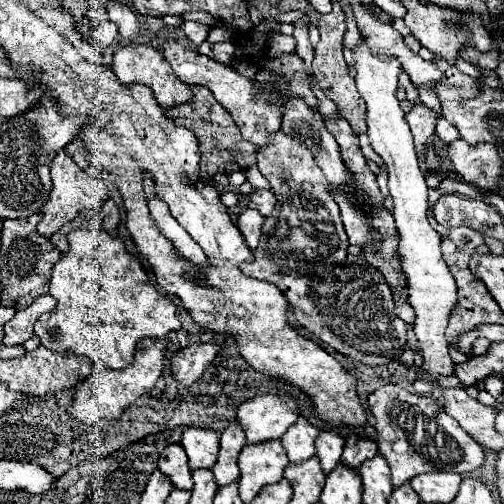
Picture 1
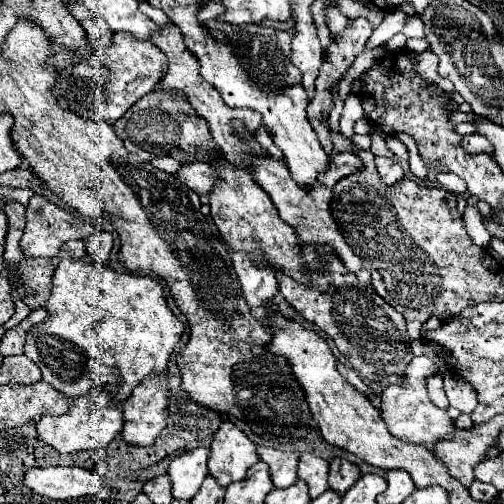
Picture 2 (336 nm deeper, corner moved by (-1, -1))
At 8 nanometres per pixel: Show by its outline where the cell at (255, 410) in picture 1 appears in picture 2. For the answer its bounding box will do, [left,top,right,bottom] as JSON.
[208,421,258,487]

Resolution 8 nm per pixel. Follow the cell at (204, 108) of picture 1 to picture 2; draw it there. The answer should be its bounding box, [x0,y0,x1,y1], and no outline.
[114,89,218,163]

